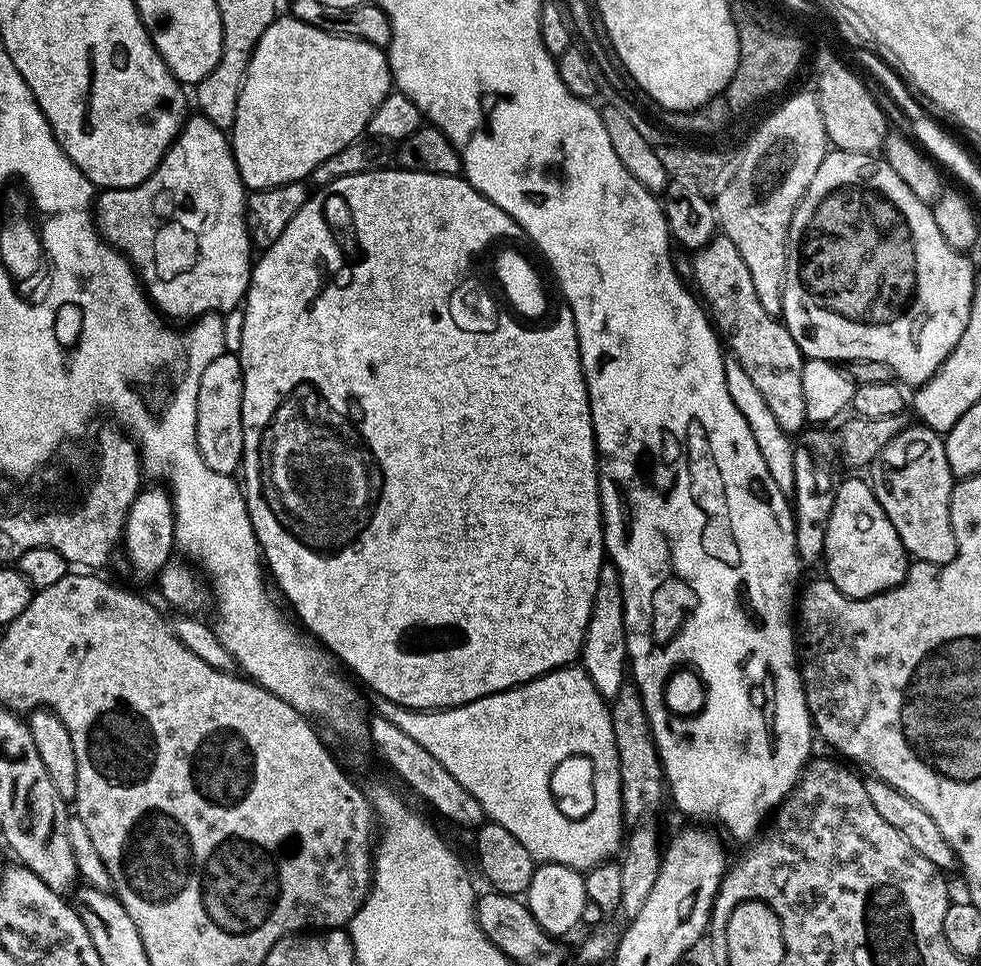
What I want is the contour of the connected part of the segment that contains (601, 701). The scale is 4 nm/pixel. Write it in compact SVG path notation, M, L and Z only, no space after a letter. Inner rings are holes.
M583 667L558 668L554 672L540 676L537 680L531 680L529 684L519 684L516 688L507 688L505 692L495 692L486 698L478 698L474 702L463 704L457 708L437 708L435 710L404 708L401 704L395 704L385 699L381 699L379 703L379 715L394 722L394 726L398 726L398 730L402 730L402 734L414 738L414 742L418 742L418 746L422 746L422 750L428 751L442 765L442 770L447 770L465 790L470 790L470 794L474 794L474 798L478 798L485 817L491 823L510 830L510 834L514 834L514 838L518 838L518 842L522 842L522 846L526 846L526 850L530 850L533 860L545 864L570 866L577 870L587 870L597 868L600 864L609 863L615 857L612 855L616 851L618 851L617 853L621 851L622 841L626 836L626 831L624 832L626 821L620 797L618 746L614 746L612 710L609 701L600 695Z

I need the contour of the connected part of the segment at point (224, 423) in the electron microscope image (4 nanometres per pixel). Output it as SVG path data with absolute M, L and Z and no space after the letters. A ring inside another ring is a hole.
M217 353L208 361L197 386L198 403L195 440L199 453L210 470L233 475L243 461L246 445L241 426L241 404L246 395L246 377L242 374L239 355Z

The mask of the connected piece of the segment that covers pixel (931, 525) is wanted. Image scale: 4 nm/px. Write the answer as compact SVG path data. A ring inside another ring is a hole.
M920 422L909 423L900 429L870 465L870 483L882 510L886 510L886 518L898 530L898 538L905 552L913 561L925 560L931 564L945 564L956 556L956 539L950 522L950 498L954 477L950 463L947 462L944 440L941 433L925 427Z

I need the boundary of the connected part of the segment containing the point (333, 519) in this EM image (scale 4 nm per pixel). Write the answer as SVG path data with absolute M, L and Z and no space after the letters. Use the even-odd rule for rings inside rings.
M304 386L275 405L260 459L274 518L307 548L331 554L349 547L368 527L372 510L360 510L360 506L368 504L370 490L381 495L382 473L363 443L352 444L358 440L357 433L353 429L352 433L327 403L319 402L313 408L307 404L317 396L315 387Z

